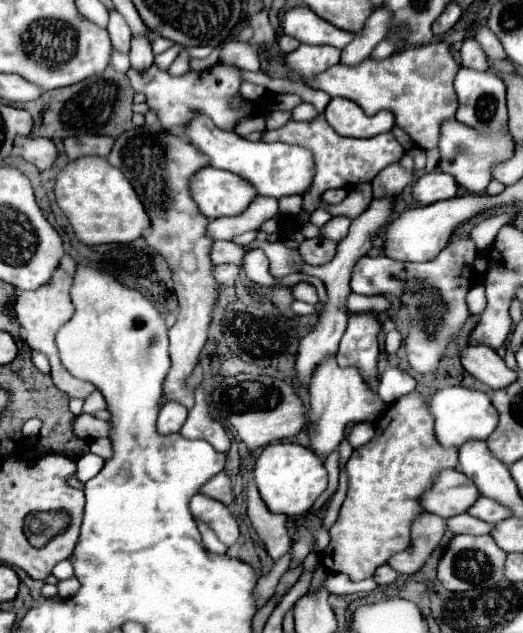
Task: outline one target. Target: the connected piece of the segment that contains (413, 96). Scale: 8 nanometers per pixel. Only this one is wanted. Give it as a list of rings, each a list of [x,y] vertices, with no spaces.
[[[428,43],[420,47],[406,47],[386,59],[366,57],[358,65],[336,63],[306,81],[306,85],[312,89],[322,89],[330,97],[352,99],[366,111],[366,115],[388,109],[394,113],[396,125],[400,125],[420,149],[434,149],[438,145],[440,123],[444,119],[454,119],[458,109],[456,91],[452,87],[458,69],[460,65],[454,61],[450,45]]]

